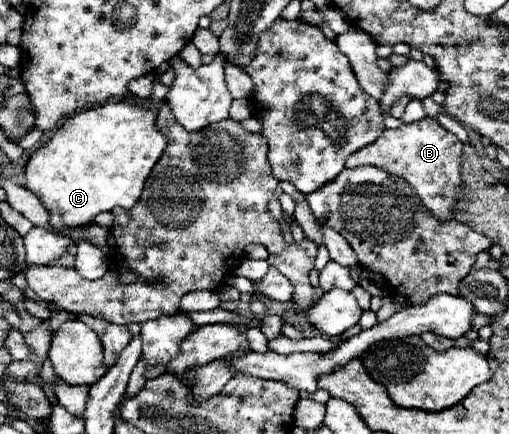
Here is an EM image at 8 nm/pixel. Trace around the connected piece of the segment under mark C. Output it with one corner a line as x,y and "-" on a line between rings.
127,100
83,110
69,116
51,140
29,156
29,162
25,164
25,188
31,190
49,210
49,226
55,232
89,224
99,212
107,212
115,206
129,210
139,200
143,184
167,144
167,138
155,128
155,118
155,112

